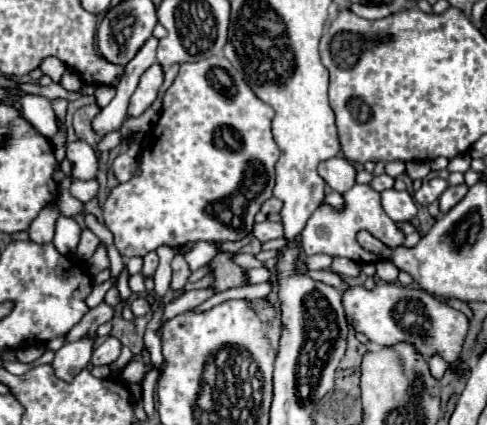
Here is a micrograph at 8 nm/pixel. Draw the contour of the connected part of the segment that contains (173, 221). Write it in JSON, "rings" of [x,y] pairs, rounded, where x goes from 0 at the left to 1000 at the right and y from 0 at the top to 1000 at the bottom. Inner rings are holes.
{"rings":[[[431,132],[415,146],[370,155],[353,202],[333,226],[333,268],[308,306],[310,346],[287,372],[287,409],[242,433],[218,480],[214,522],[234,551],[234,579],[255,607],[300,602],[333,574],[366,584],[394,565],[493,565],[517,532],[534,485],[559,466],[563,391],[575,353],[559,329],[554,287],[563,259],[542,245],[464,132]]]}

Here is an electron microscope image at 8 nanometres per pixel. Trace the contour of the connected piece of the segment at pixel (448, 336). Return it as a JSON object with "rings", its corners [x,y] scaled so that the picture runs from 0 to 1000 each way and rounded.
{"rings":[[[776,664],[768,682],[723,673],[706,687],[702,711],[710,748],[727,762],[727,776],[743,781],[776,814],[797,819],[817,805],[842,805],[875,847],[899,833],[920,856],[936,852],[949,828],[953,795],[961,786],[961,748],[871,682],[850,682],[813,664]]]}

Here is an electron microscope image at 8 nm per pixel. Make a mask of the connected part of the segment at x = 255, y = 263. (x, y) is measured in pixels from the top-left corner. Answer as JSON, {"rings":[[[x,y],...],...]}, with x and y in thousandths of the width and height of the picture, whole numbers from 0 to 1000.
{"rings":[[[491,595],[480,605],[480,616],[501,633],[532,631],[538,628],[538,616],[524,607],[517,598]]]}

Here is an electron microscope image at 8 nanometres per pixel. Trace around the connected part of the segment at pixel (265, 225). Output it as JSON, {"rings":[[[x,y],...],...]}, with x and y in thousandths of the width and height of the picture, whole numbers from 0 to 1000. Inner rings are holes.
{"rings":[[[546,518],[546,522],[538,522],[538,527],[526,527],[522,541],[517,541],[517,551],[522,551],[530,565],[546,569],[546,565],[583,555],[583,532],[579,532],[575,522],[550,522],[550,518]]]}

